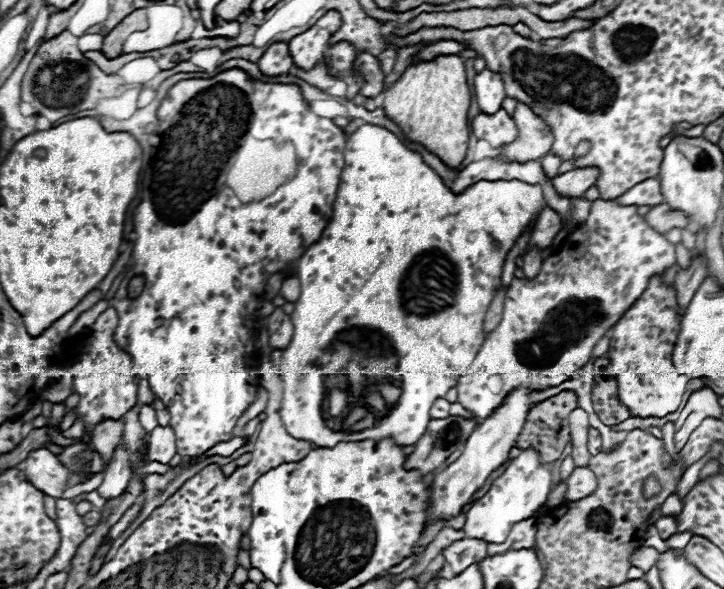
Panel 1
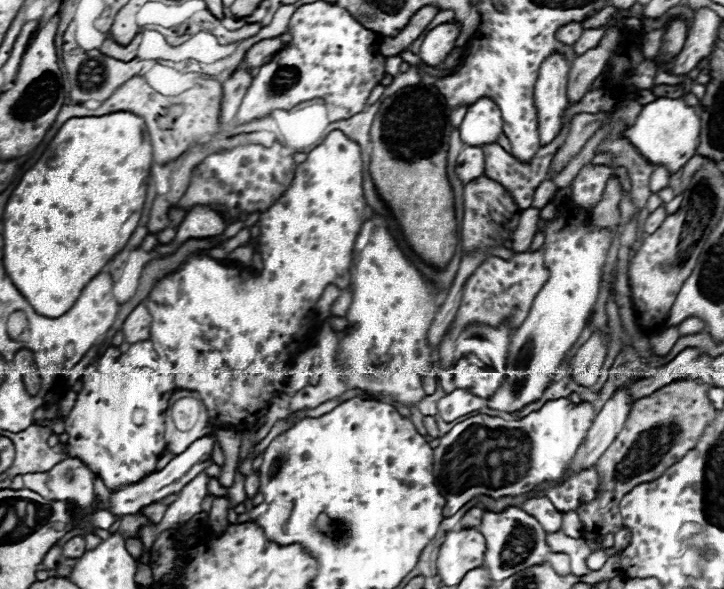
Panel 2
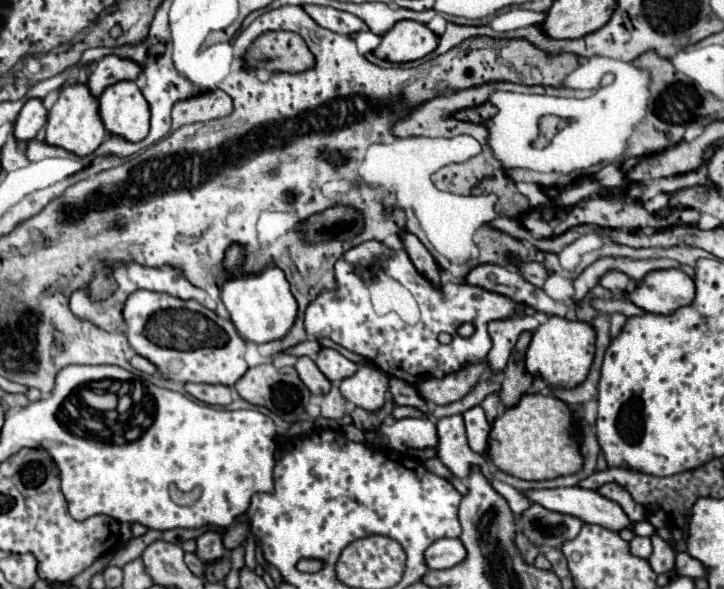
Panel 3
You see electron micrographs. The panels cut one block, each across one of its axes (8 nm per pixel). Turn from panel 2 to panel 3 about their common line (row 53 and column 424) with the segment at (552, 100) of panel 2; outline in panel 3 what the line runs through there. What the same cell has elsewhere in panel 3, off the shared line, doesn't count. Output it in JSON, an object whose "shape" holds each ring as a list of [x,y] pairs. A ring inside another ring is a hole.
{"shape":[[[442,538],[436,540],[424,554],[428,568],[442,570],[460,564],[466,558],[466,548],[460,538]]]}

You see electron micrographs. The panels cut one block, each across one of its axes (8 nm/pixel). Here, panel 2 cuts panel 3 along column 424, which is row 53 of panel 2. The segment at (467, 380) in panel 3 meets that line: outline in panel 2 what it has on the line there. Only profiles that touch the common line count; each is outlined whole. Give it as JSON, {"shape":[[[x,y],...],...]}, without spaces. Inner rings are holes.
{"shape":[[[424,6],[422,10],[418,10],[412,20],[394,36],[394,38],[382,38],[380,42],[380,54],[390,58],[390,56],[398,56],[400,52],[404,52],[430,24],[430,20],[438,14],[436,6]]]}

